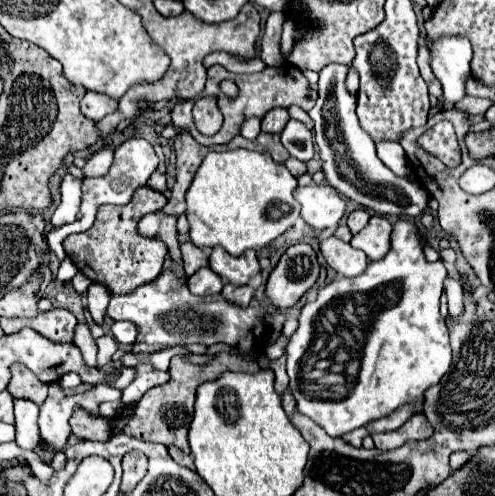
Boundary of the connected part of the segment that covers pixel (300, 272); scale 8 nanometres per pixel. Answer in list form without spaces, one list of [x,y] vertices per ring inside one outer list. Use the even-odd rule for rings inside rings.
[[[308,244],[290,246],[276,268],[270,272],[266,284],[266,296],[276,308],[294,306],[306,290],[318,280],[320,264],[316,260],[316,252]]]

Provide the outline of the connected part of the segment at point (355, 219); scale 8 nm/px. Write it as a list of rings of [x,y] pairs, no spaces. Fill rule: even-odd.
[[[354,210],[350,216],[348,216],[348,228],[352,234],[358,234],[370,220],[370,214],[366,210]]]

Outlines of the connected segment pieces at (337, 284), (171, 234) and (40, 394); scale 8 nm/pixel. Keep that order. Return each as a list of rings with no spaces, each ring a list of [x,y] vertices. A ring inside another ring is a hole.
[[[398,220],[392,230],[392,250],[380,262],[370,262],[368,270],[356,278],[340,278],[320,288],[318,298],[304,304],[298,320],[298,330],[286,346],[290,392],[296,398],[298,412],[306,414],[330,436],[338,438],[350,430],[366,426],[376,418],[388,416],[404,404],[424,400],[424,392],[440,382],[444,372],[448,372],[452,360],[448,326],[438,312],[438,298],[444,292],[446,276],[448,272],[440,260],[426,260],[416,226],[408,220]],[[386,288],[396,288],[396,300],[392,306],[386,306],[372,318],[368,330],[360,328],[360,332],[356,332],[358,326],[340,324],[346,296],[354,296],[356,292],[378,294]]]
[[[146,214],[138,222],[138,232],[146,238],[158,238],[168,246],[168,254],[172,262],[182,264],[182,256],[178,250],[178,232],[176,232],[176,216],[164,216],[164,214]]]
[[[12,364],[10,366],[10,382],[8,382],[8,392],[14,396],[14,398],[28,398],[32,400],[34,404],[42,404],[44,398],[46,398],[46,392],[48,392],[48,384],[40,382],[34,372],[30,372],[24,364]]]

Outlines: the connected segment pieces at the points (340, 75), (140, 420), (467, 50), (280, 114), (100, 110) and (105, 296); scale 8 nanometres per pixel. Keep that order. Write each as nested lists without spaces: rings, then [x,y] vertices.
[[[331,63],[319,72],[318,100],[316,106],[308,112],[314,120],[314,138],[320,148],[322,170],[326,174],[326,182],[344,198],[362,204],[368,210],[378,212],[380,216],[398,216],[398,218],[414,218],[428,204],[428,192],[418,182],[408,182],[398,178],[382,160],[376,156],[376,146],[372,138],[360,128],[356,118],[356,100],[346,92],[344,80],[348,74],[348,66]]]
[[[226,352],[216,354],[216,358],[210,364],[206,364],[206,366],[198,366],[198,364],[192,364],[192,362],[182,360],[180,356],[174,356],[172,358],[172,364],[170,364],[170,370],[168,370],[170,380],[166,384],[160,384],[160,386],[150,388],[142,396],[142,400],[138,400],[134,404],[134,414],[128,418],[126,426],[120,432],[126,432],[128,436],[138,438],[138,440],[160,442],[164,446],[172,446],[174,444],[182,452],[190,452],[190,446],[188,446],[188,428],[190,428],[192,412],[194,412],[196,386],[202,384],[204,380],[214,380],[216,376],[220,376],[220,372],[226,372],[226,370],[258,372],[260,366],[258,366],[258,362],[244,360],[244,358],[226,354]]]
[[[464,38],[430,40],[426,44],[432,52],[432,72],[442,82],[444,100],[456,102],[466,98],[466,80],[470,74],[472,48]]]
[[[274,108],[272,112],[268,112],[268,116],[264,116],[262,120],[262,132],[266,134],[280,134],[284,130],[284,126],[288,124],[290,116],[286,108]]]
[[[86,92],[86,96],[82,98],[82,104],[80,104],[80,110],[86,118],[98,122],[102,120],[104,116],[112,114],[114,110],[118,108],[118,102],[108,98],[108,96],[100,96],[100,94],[94,94],[94,92]]]
[[[92,282],[86,296],[88,296],[88,310],[90,310],[92,318],[94,318],[94,322],[102,324],[106,315],[106,306],[108,306],[108,300],[110,300],[108,288]]]

